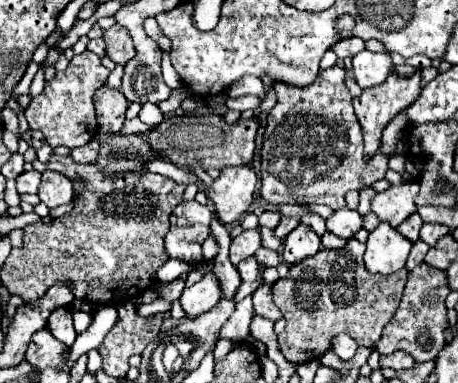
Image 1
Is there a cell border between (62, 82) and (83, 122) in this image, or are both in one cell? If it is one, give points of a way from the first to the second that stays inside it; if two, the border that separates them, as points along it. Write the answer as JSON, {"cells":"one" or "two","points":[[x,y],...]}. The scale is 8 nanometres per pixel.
{"cells":"one","points":[[73,94]]}

